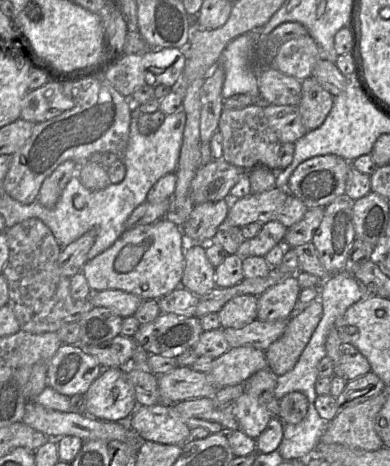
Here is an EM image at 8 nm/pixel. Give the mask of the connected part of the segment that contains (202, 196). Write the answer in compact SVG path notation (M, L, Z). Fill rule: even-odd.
M212 159L200 167L191 183L191 198L194 204L225 199L242 172L242 169L223 159Z

